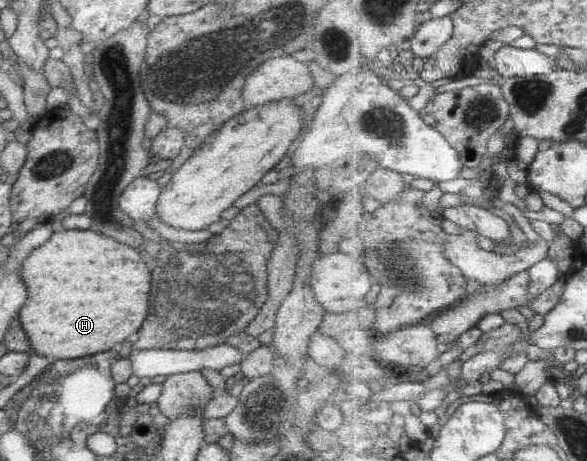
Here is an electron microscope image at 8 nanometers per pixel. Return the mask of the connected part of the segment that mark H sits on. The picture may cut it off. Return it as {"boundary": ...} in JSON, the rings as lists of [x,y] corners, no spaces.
{"boundary":[[[56,229],[42,247],[34,249],[23,261],[23,267],[28,301],[20,309],[20,323],[28,335],[30,347],[38,355],[76,359],[108,351],[114,343],[122,343],[128,335],[136,333],[148,315],[150,271],[140,253],[94,230]]]}

